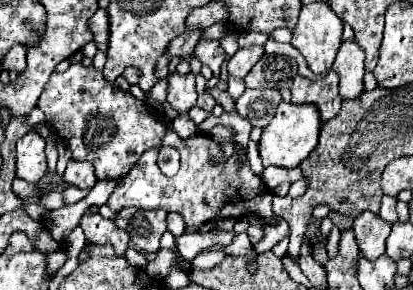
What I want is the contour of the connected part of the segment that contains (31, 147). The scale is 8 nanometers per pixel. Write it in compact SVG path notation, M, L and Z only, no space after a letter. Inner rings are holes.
M27 132L17 142L17 176L35 184L45 176L45 172L45 140L37 132Z

